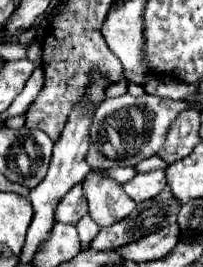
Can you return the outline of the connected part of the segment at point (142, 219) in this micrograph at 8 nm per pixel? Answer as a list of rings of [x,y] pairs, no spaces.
[[[167,186],[159,196],[155,196],[155,200],[137,204],[137,208],[119,224],[113,224],[111,228],[101,228],[99,234],[87,244],[87,248],[115,250],[123,244],[135,242],[149,232],[155,232],[167,224],[175,224],[179,208],[179,202],[171,196],[171,190]]]

